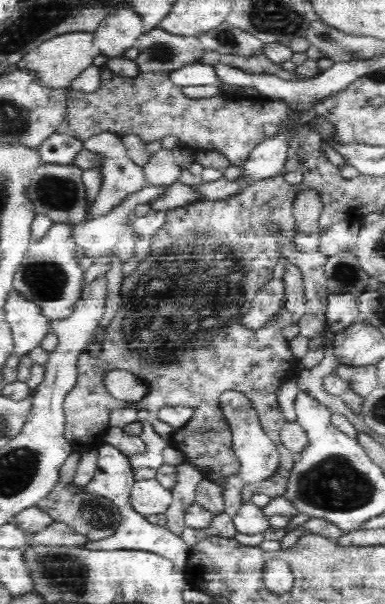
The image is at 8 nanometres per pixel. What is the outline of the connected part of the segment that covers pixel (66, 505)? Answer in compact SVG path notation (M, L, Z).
M57 480L50 491L35 505L47 512L54 520L74 526L74 530L85 534L92 542L107 539L122 524L121 509L111 497L89 491L85 485L81 485L75 480L71 480L71 482Z

